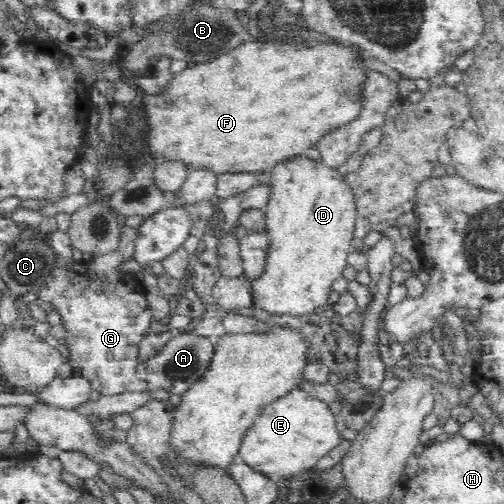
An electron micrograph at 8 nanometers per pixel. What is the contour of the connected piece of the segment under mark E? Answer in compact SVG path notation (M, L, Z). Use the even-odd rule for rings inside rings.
M296 387L261 408L258 420L254 420L242 437L238 455L252 470L277 480L311 469L339 443L336 418L328 405Z

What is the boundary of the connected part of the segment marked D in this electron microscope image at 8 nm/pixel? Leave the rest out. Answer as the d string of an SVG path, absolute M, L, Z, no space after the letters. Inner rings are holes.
M304 154L283 160L271 171L269 201L266 204L266 228L269 235L266 273L252 283L253 309L259 308L278 316L302 317L315 314L315 309L326 305L335 280L343 278L348 265L350 242L354 240L358 205L356 195L346 174L320 160Z

